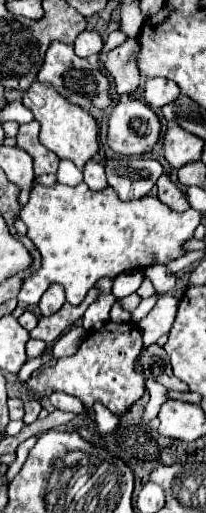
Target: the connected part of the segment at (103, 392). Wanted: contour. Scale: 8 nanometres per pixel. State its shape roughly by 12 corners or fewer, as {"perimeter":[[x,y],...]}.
{"perimeter":[[107,322],[27,386],[113,414],[145,392],[135,324]]}

